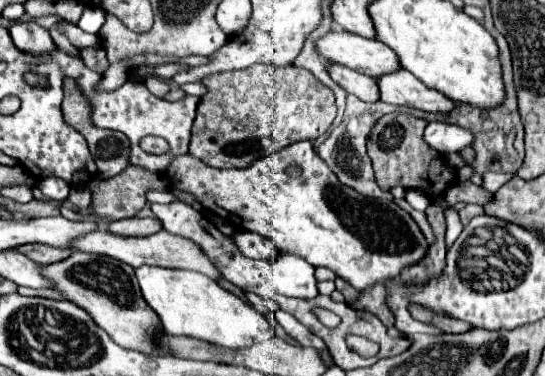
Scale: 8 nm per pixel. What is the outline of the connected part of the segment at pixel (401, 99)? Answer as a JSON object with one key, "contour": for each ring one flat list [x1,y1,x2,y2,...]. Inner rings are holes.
{"contour":[[399,68,397,72,383,74,377,78,379,96,383,102,397,106,413,106,427,112,449,112,453,110,453,102,445,98,441,92,427,88,419,78,411,72]]}

